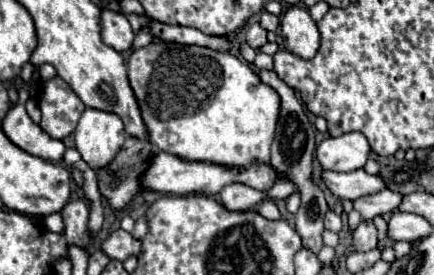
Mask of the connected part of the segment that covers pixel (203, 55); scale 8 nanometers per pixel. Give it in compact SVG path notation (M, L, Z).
M152 41L148 47L136 49L130 55L130 59L128 59L128 81L130 81L130 87L132 87L134 95L136 95L136 101L138 101L146 131L148 131L148 139L160 151L174 153L180 159L206 159L208 163L238 163L238 167L246 167L246 163L254 163L254 159L270 159L270 145L272 145L274 139L278 111L280 111L278 93L270 85L262 83L260 77L246 63L242 63L238 57L234 57L232 53L220 53L220 51L212 51L208 47L198 47L198 45Z

